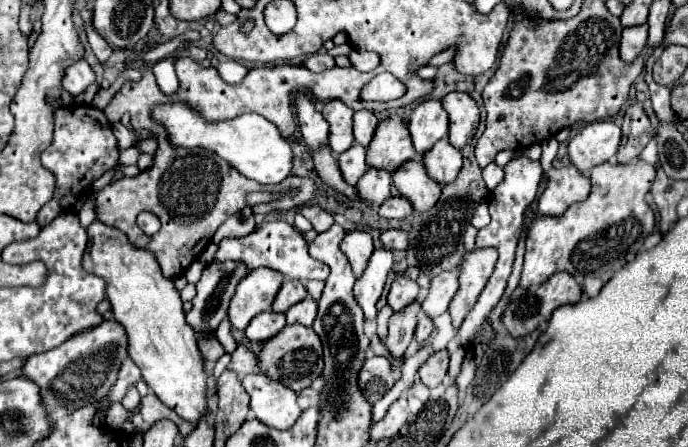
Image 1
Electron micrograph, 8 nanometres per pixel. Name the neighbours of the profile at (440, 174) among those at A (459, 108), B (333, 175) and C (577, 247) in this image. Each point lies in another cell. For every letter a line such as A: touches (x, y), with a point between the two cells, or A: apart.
A: touches (452, 144)
B: apart
C: apart

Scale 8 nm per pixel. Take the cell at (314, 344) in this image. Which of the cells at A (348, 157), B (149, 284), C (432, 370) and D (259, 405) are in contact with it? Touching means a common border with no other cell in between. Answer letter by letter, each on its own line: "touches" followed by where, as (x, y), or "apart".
A: apart
B: apart
C: apart
D: touches (278, 381)

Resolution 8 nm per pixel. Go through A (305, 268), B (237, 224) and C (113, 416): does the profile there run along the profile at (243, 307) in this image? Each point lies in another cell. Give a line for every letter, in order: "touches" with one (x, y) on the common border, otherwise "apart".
A: touches (270, 269)
B: apart
C: apart

